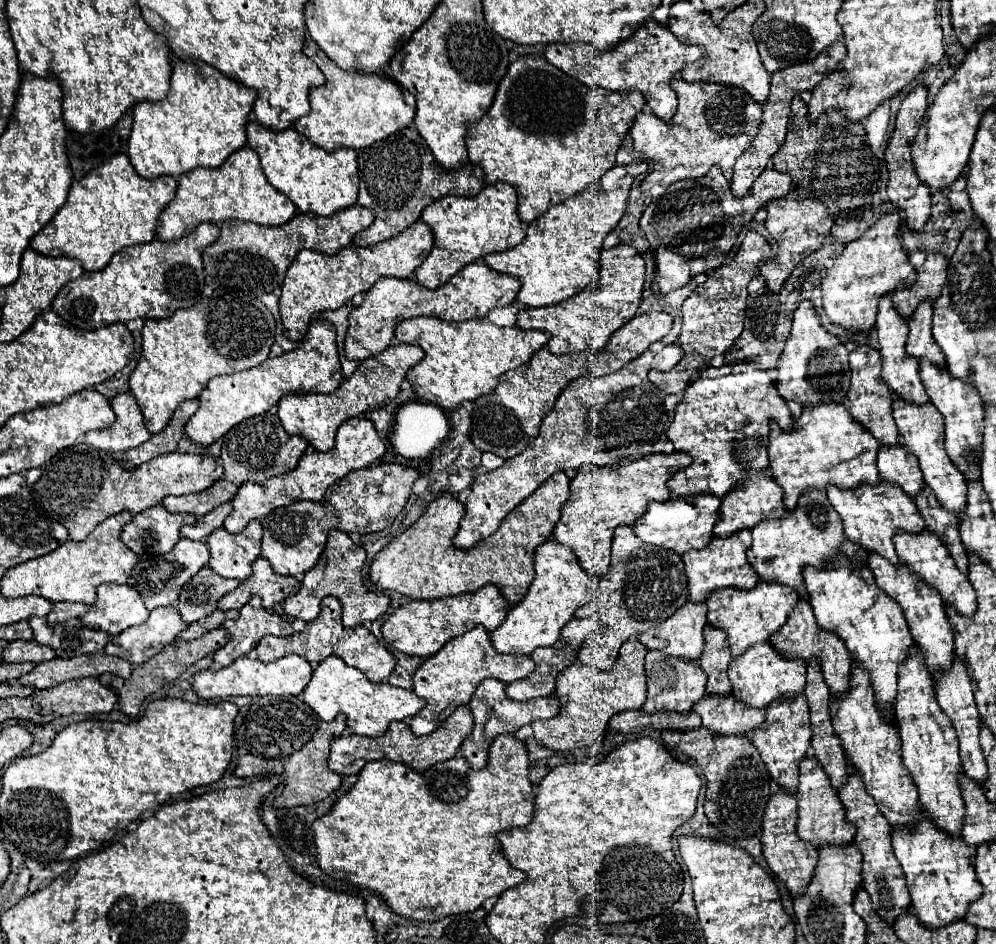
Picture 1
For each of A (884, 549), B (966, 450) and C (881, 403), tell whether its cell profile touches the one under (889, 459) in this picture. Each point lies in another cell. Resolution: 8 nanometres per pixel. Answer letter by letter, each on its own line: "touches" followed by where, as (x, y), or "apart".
A: touches (899, 487)
B: apart
C: touches (889, 446)

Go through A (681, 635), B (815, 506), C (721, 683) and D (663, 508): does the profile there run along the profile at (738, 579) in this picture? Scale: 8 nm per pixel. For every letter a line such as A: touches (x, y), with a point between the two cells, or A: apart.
A: touches (696, 603)
B: touches (747, 558)
C: apart
D: touches (698, 549)

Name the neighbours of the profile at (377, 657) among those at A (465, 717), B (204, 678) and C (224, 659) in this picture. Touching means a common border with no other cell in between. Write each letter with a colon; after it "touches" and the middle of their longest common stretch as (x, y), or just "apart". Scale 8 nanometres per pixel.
A: apart
B: touches (281, 657)
C: touches (271, 635)

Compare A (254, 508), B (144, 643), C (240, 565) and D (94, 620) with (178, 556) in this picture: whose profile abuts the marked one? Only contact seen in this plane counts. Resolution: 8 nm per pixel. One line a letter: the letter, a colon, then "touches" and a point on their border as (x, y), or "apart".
A: apart
B: touches (163, 606)
C: touches (208, 550)
D: touches (139, 596)

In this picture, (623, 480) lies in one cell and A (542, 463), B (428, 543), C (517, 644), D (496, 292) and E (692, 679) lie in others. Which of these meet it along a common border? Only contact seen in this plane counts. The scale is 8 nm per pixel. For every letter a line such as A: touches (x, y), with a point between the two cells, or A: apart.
A: touches (587, 461)
B: touches (563, 506)
C: touches (578, 559)
D: apart
E: apart

